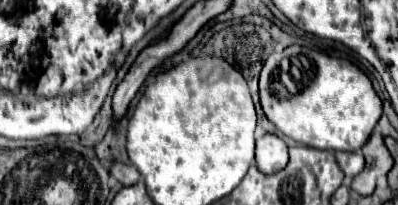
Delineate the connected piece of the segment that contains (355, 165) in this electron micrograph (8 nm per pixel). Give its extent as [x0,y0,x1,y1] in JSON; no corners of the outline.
[336,152,364,184]

